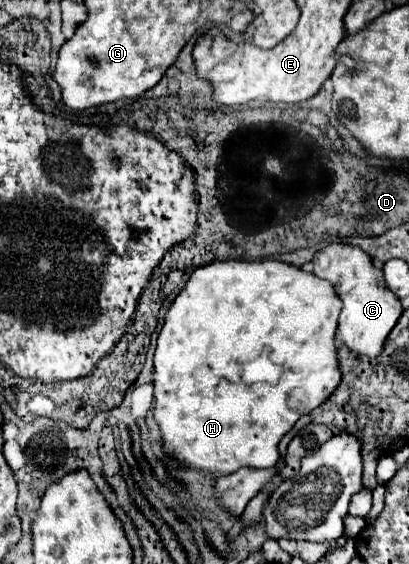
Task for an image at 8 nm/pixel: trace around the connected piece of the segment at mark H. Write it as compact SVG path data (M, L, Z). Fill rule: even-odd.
M213 261L209 265L197 267L191 275L191 279L187 281L187 285L183 287L183 291L175 297L173 305L169 307L167 315L165 315L165 325L157 337L157 349L155 349L155 421L161 429L163 435L163 447L165 453L171 455L173 459L177 459L179 463L185 463L193 469L203 469L215 475L231 475L233 471L241 469L241 467L255 467L255 469L267 469L273 467L279 459L279 451L277 445L281 441L281 437L295 425L295 421L305 415L311 413L315 407L319 407L335 389L337 383L341 383L341 371L339 371L339 363L337 363L337 347L335 347L335 331L337 331L337 317L341 311L341 299L339 295L333 291L333 287L329 287L329 283L325 283L323 279L319 279L313 273L307 273L295 265L283 263L283 261ZM267 349L269 351L269 359L277 365L281 365L285 369L281 381L277 385L267 385L267 383L245 383L241 379L243 375L243 365L251 359L255 359L259 353Z

